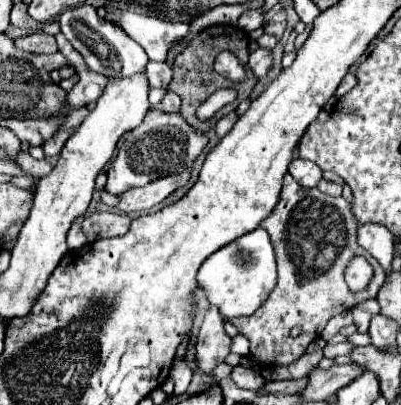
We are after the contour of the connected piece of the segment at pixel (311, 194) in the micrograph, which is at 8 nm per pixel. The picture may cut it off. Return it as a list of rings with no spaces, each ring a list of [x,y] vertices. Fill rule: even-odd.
[[[289,173],[283,179],[279,203],[261,227],[271,235],[279,279],[267,301],[253,315],[235,317],[229,323],[251,341],[251,357],[265,365],[289,365],[305,353],[313,339],[321,335],[335,313],[343,313],[367,299],[375,299],[385,281],[385,269],[363,247],[359,247],[351,205],[343,197],[335,199],[323,195],[319,189],[301,187]],[[357,255],[368,259],[375,275],[365,291],[353,293],[345,283],[345,267]],[[293,327],[301,327],[297,337],[289,337]]]

